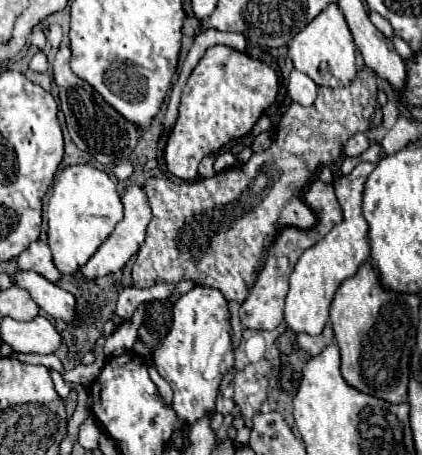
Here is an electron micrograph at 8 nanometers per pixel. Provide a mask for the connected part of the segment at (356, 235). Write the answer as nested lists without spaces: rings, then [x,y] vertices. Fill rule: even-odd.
[[[359,163],[349,175],[343,175],[333,183],[345,219],[341,225],[335,225],[321,241],[317,241],[299,257],[289,277],[289,293],[285,297],[283,321],[287,329],[291,329],[293,333],[319,335],[329,321],[329,305],[339,285],[345,279],[353,277],[357,269],[365,261],[369,261],[369,237],[367,237],[369,227],[361,215],[361,199],[363,199],[365,181],[375,166],[375,163]]]

